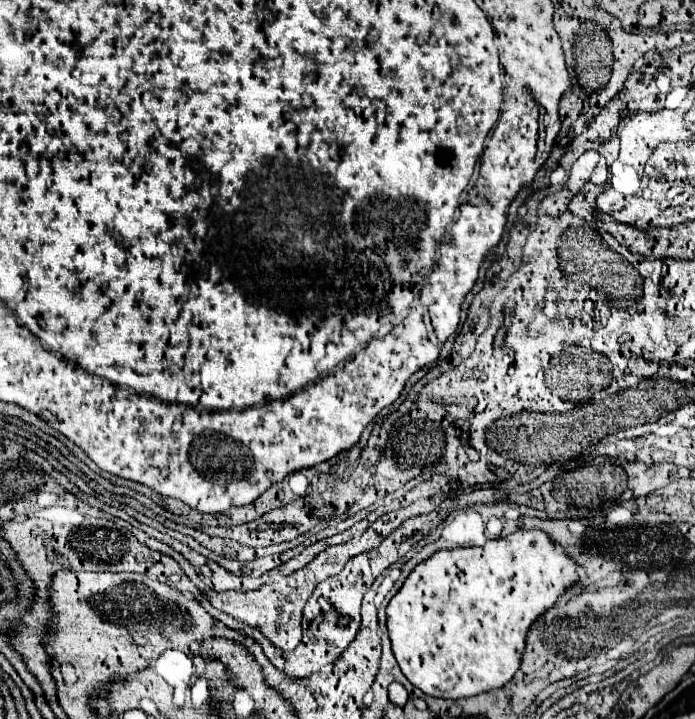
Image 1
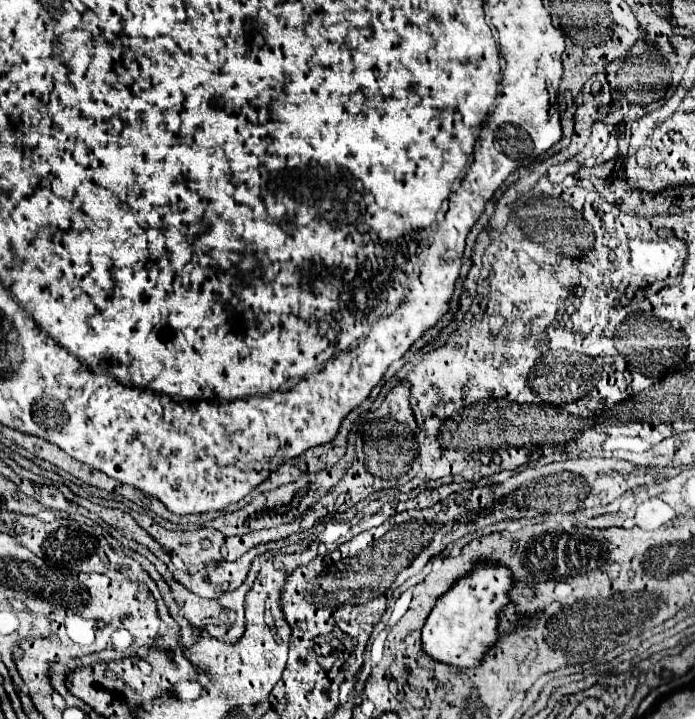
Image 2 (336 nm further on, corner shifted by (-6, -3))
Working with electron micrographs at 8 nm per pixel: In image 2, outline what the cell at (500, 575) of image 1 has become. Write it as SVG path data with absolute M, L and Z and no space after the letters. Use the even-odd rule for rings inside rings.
M489 562L473 570L467 578L457 580L457 584L437 600L427 618L423 628L423 650L431 658L455 668L473 668L481 664L481 658L497 640L497 612L509 604L511 586L513 580L509 570Z

